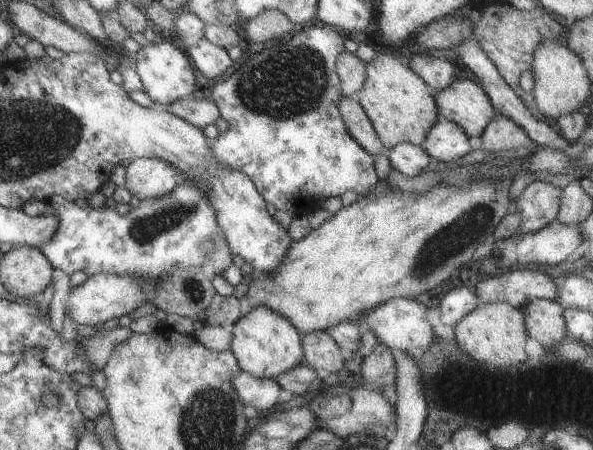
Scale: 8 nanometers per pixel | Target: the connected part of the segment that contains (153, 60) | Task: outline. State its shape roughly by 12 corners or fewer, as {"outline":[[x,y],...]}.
{"outline":[[170,43],[140,46],[132,64],[157,107],[194,92],[189,58]]}

